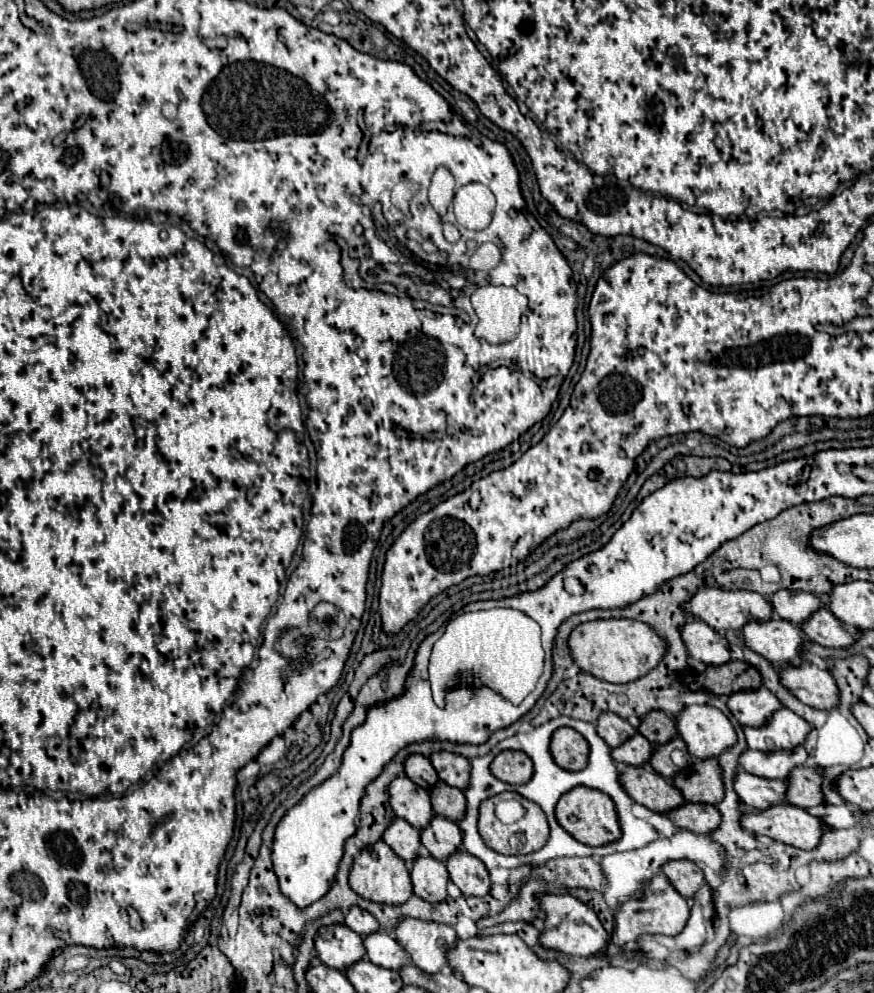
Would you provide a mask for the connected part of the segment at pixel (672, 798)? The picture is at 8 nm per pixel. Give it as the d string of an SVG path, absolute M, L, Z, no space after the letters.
M623 767L623 771L619 773L619 783L633 801L657 813L667 813L685 803L679 789L675 795L671 781L663 779L649 767Z

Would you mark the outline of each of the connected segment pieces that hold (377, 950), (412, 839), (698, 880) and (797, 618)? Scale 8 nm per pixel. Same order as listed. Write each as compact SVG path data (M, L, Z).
M381 931L369 933L363 937L363 945L367 949L369 961L373 961L375 965L385 967L385 969L395 969L395 971L403 967L405 953L391 935L381 933Z
M399 817L391 821L391 825L383 835L383 841L405 861L415 859L421 849L419 829L415 829L413 825L409 825L405 819L399 819Z
M679 859L679 861L667 861L661 867L661 873L671 881L671 885L677 889L677 893L685 899L693 897L693 893L705 883L703 871L687 859Z
M781 589L777 593L773 593L769 597L773 611L791 623L803 623L811 613L815 613L821 605L819 605L819 597L805 593L805 591L789 591L789 589Z

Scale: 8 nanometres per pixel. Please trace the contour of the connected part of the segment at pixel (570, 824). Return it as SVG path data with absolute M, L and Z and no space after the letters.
M575 787L575 789L567 791L565 795L561 795L561 799L555 807L555 817L569 835L573 835L577 841L581 841L585 845L593 845L593 847L607 845L621 837L613 801L605 793L589 789L589 787Z

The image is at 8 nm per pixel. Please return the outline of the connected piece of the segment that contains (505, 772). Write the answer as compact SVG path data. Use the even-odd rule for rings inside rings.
M501 751L491 763L491 773L505 783L521 785L533 775L533 763L523 751Z

